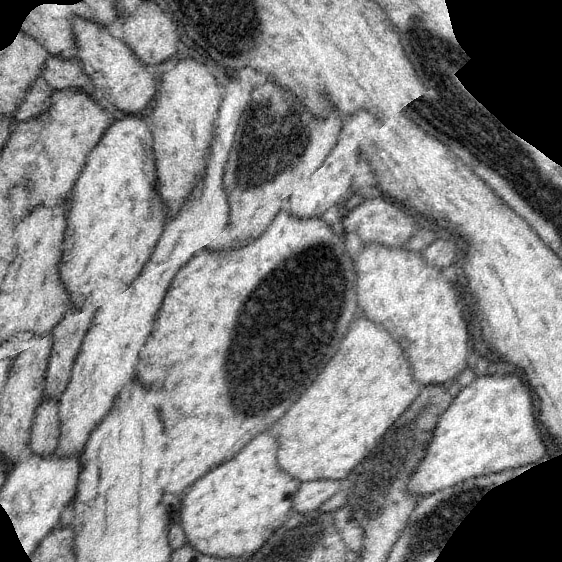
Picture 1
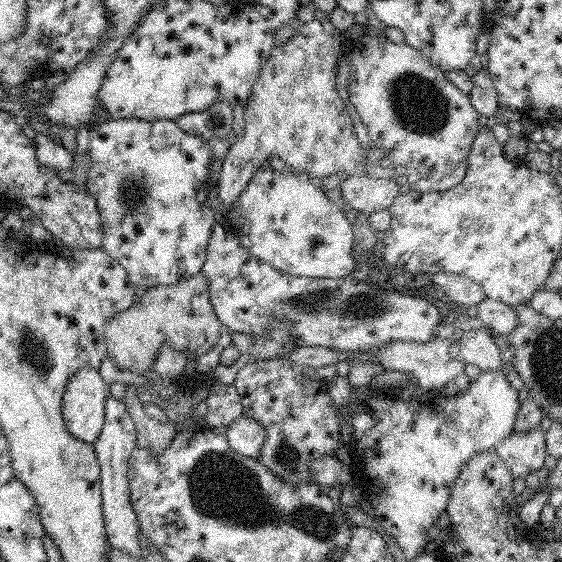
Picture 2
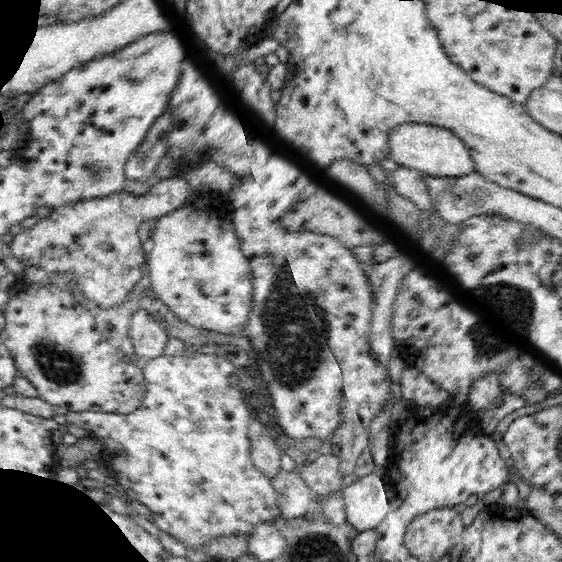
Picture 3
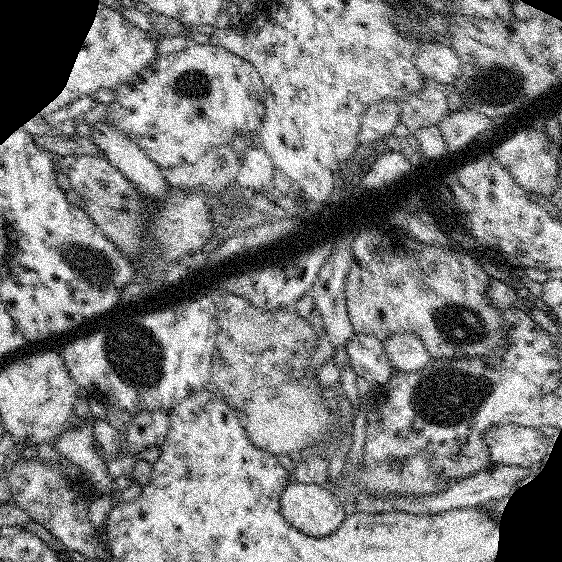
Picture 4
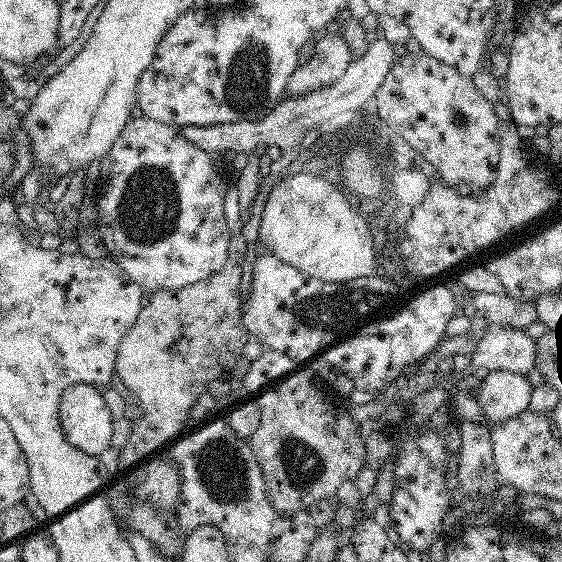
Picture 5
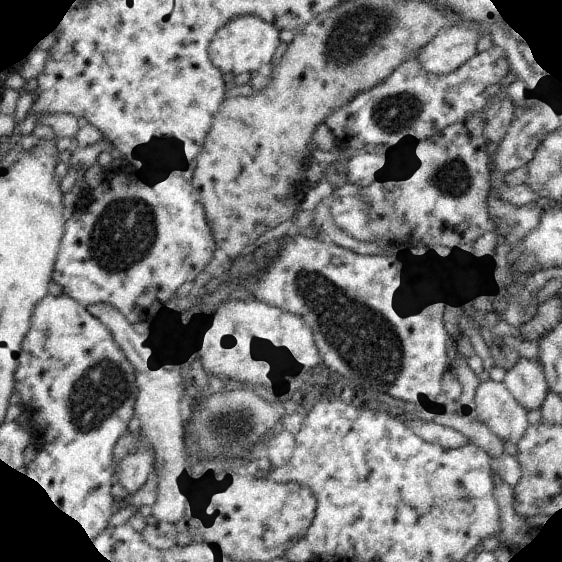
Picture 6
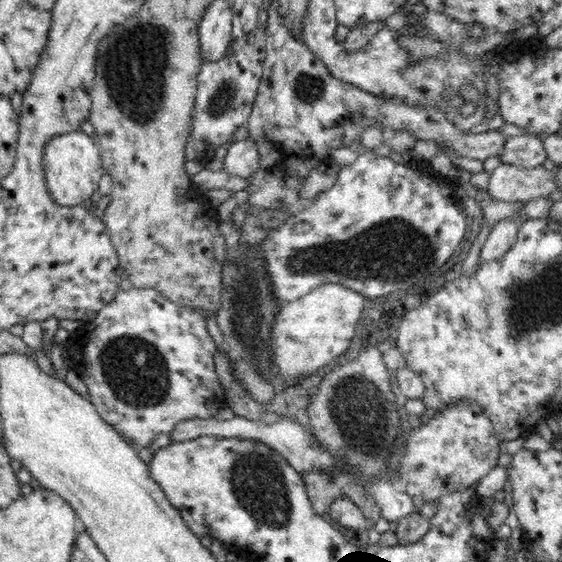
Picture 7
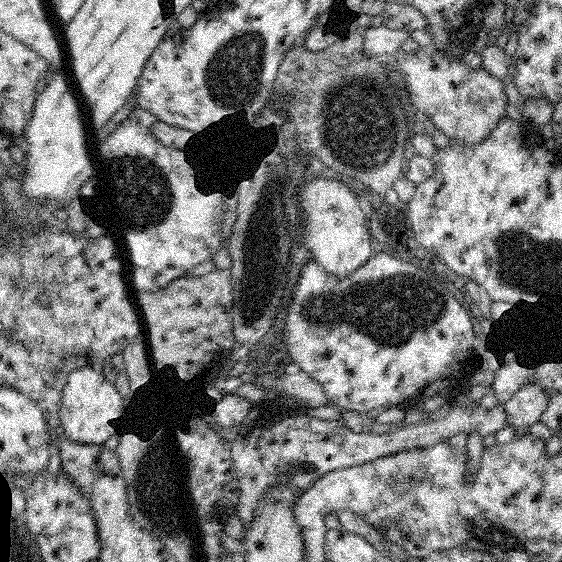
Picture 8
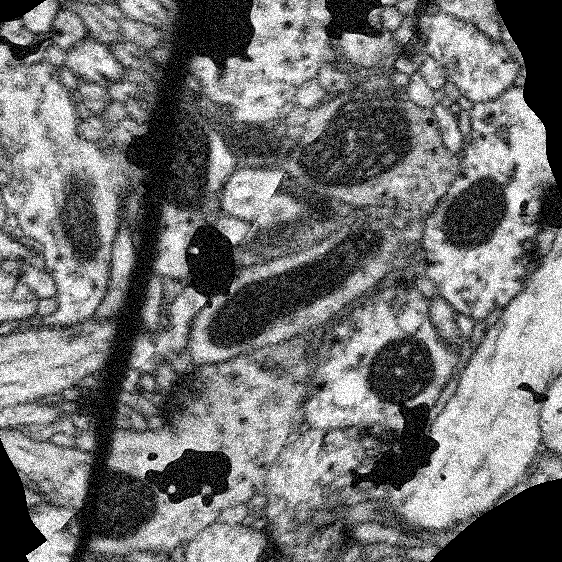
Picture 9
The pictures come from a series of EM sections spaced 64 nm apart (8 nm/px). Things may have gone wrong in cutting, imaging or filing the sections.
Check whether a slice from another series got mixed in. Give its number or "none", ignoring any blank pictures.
1

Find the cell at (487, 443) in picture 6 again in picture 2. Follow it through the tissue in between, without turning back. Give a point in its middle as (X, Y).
(500, 319)

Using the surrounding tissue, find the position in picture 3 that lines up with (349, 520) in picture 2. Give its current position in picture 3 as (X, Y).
(514, 408)

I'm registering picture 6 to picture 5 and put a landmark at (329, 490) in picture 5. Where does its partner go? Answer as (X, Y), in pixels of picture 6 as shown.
(482, 180)

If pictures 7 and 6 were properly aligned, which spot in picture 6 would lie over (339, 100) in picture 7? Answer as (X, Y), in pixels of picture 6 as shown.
(465, 215)

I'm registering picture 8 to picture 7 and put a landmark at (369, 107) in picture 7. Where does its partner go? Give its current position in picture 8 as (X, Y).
(359, 453)

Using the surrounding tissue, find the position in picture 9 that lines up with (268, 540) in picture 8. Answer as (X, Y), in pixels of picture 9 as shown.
(40, 369)

